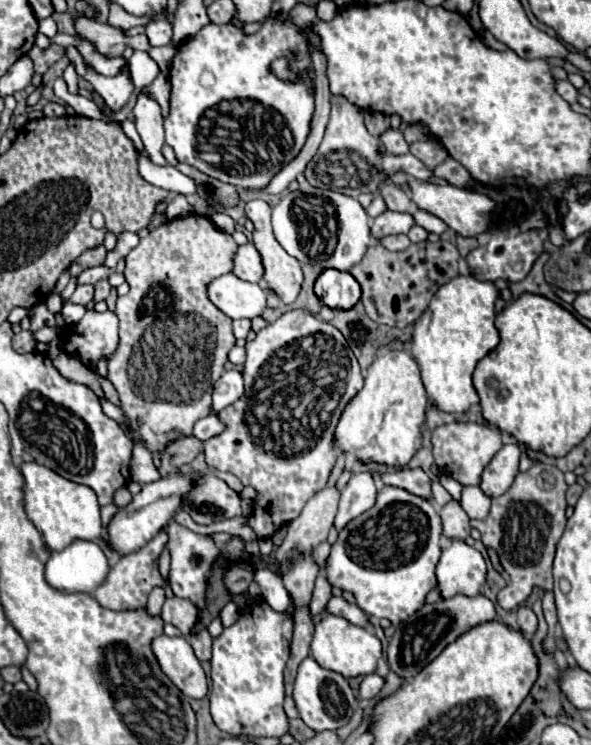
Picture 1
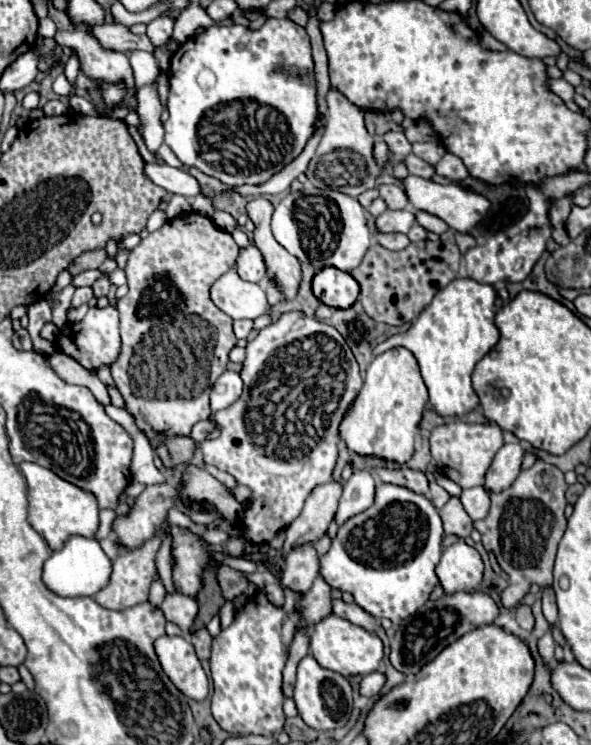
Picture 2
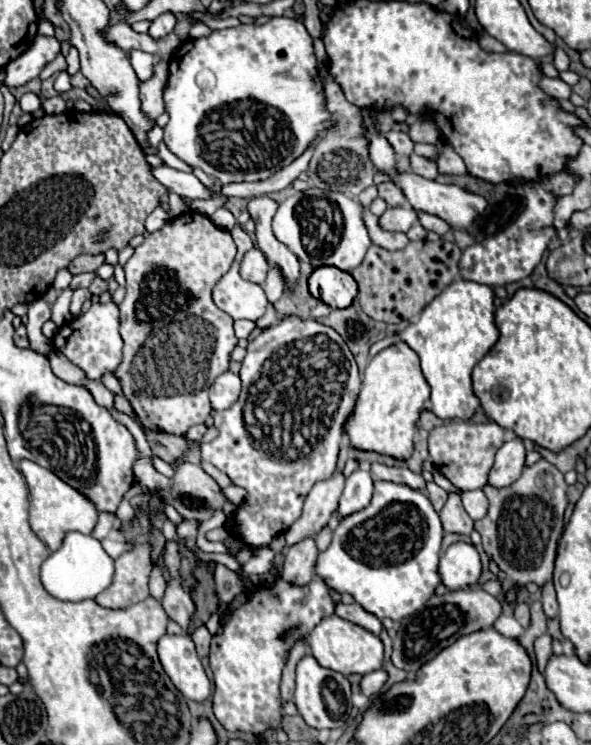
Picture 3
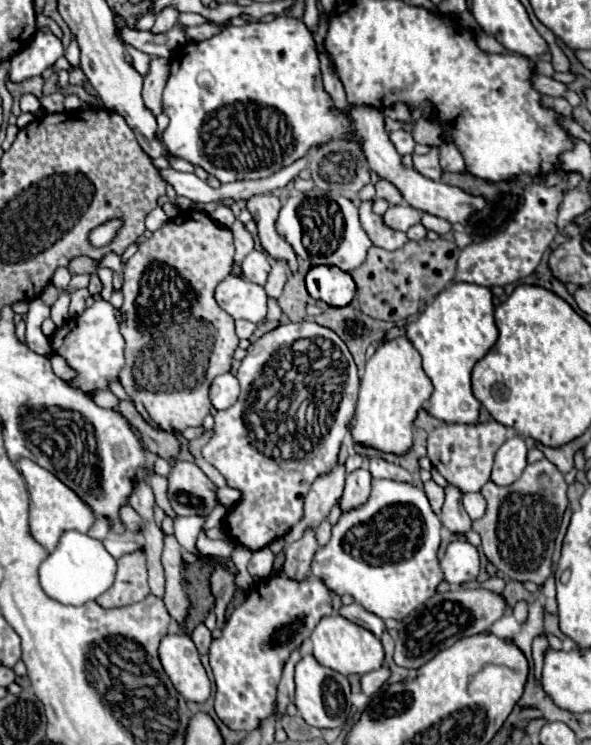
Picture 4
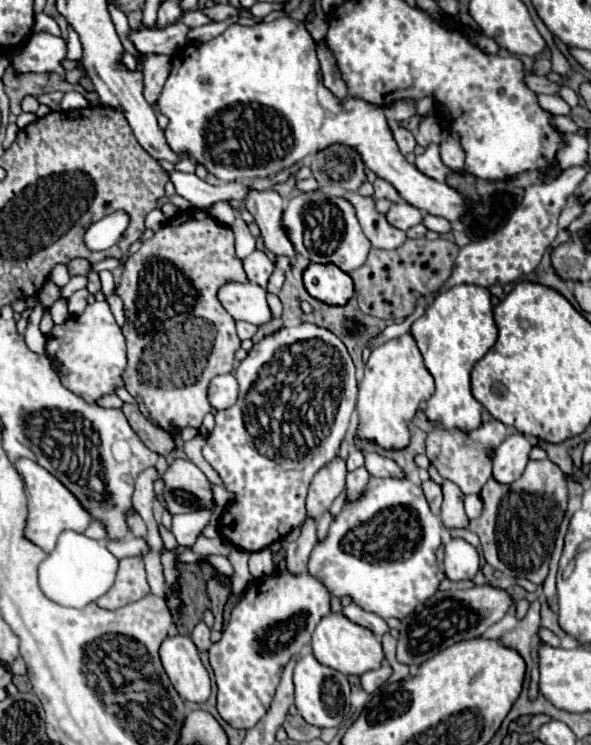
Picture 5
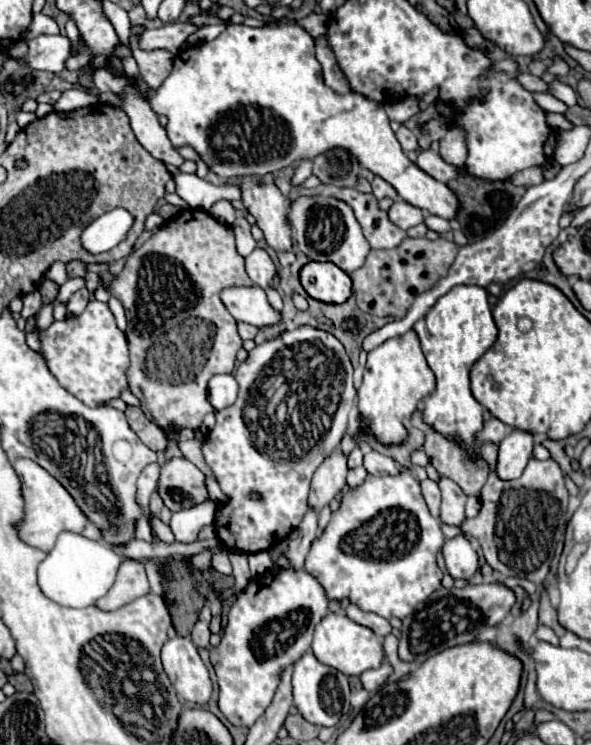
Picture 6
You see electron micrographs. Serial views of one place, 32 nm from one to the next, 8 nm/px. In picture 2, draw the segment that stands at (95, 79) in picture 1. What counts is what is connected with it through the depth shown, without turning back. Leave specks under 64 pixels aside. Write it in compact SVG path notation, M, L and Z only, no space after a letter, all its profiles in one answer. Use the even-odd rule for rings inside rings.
M96 84L96 88L100 90L100 94L104 96L104 102L110 108L116 108L116 104L124 100L124 84Z

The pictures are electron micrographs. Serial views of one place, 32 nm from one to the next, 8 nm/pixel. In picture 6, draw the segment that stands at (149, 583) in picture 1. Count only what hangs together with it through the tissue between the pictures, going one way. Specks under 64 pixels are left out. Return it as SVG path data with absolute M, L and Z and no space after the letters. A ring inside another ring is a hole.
M124 560L120 564L114 586L108 590L108 594L104 598L100 598L96 602L96 606L102 610L116 610L148 592L150 592L150 588L148 588L144 564L138 560Z

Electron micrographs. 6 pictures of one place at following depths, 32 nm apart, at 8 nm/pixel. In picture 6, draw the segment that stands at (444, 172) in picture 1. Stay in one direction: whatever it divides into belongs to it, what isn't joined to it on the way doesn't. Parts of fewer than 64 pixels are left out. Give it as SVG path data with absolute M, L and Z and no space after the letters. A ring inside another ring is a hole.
M450 128L448 134L440 140L440 156L444 162L456 166L458 170L464 168L466 160L466 144L464 144L464 132L458 128Z

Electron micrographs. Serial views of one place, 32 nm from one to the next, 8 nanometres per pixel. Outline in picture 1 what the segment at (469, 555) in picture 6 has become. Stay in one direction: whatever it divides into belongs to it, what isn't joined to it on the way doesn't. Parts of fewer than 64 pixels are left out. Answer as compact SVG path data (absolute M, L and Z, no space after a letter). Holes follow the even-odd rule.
M454 540L452 546L442 550L440 562L436 566L436 576L438 576L438 590L442 598L452 598L456 594L478 596L486 582L486 560L478 550L468 546L464 540Z

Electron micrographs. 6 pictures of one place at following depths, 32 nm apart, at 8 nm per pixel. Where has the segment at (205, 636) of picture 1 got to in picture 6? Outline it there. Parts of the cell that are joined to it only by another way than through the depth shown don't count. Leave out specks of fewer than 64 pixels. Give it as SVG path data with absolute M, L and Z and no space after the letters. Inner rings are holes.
M204 620L196 622L196 626L192 630L192 642L198 648L210 648L210 630L208 630L208 624Z

